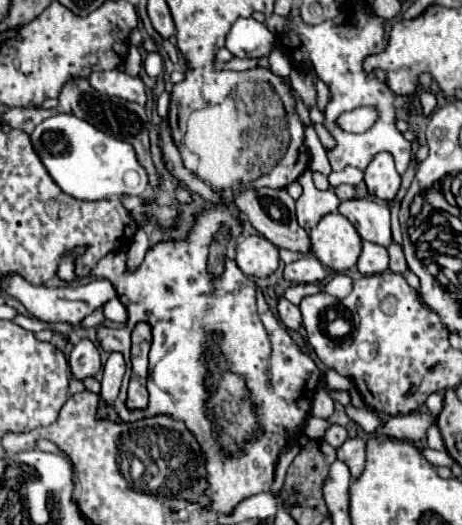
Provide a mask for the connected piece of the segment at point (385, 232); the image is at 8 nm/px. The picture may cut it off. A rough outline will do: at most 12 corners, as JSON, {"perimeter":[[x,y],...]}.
{"perimeter":[[363,196],[341,202],[339,212],[363,240],[385,248],[393,238],[389,206]]}

